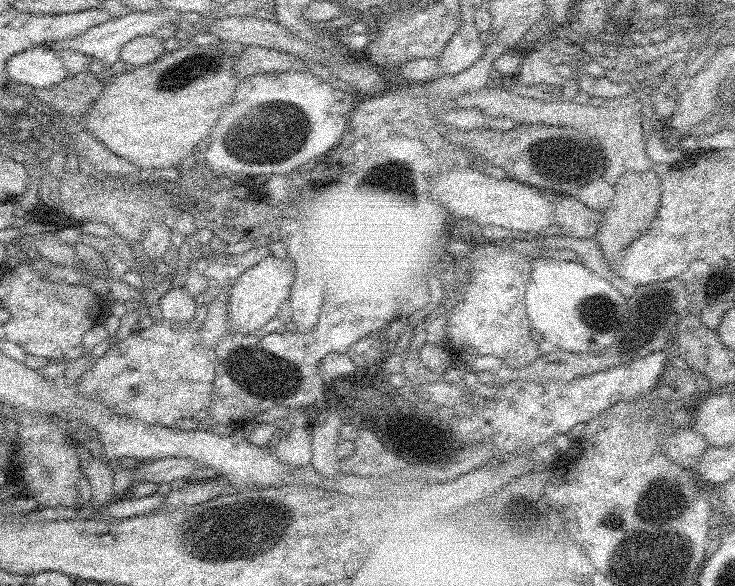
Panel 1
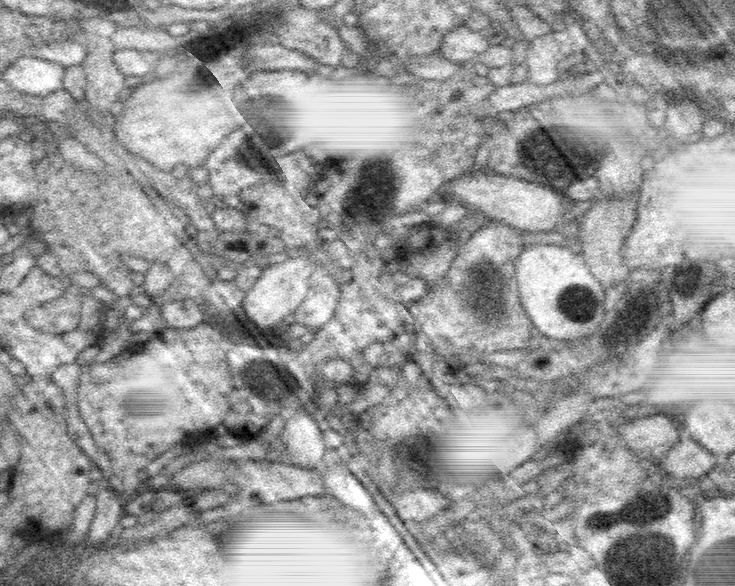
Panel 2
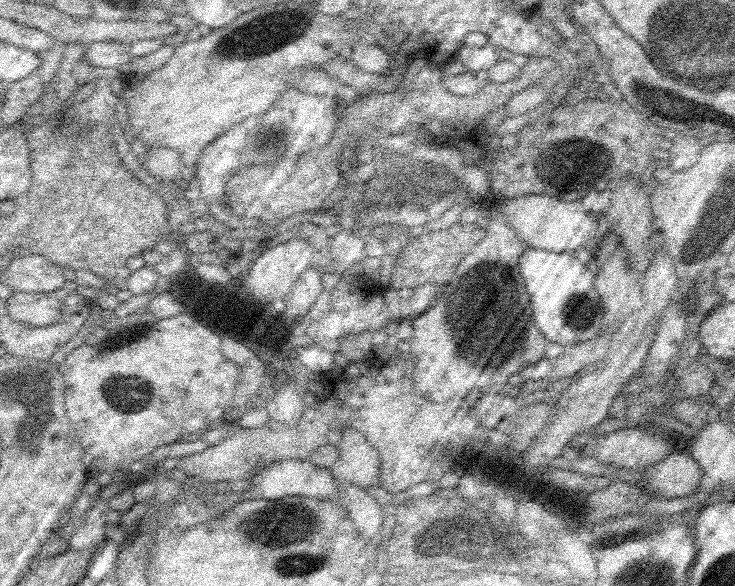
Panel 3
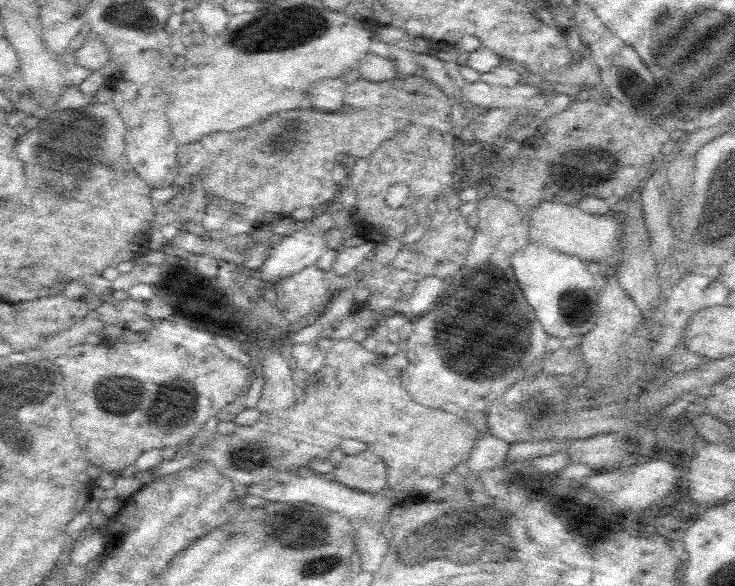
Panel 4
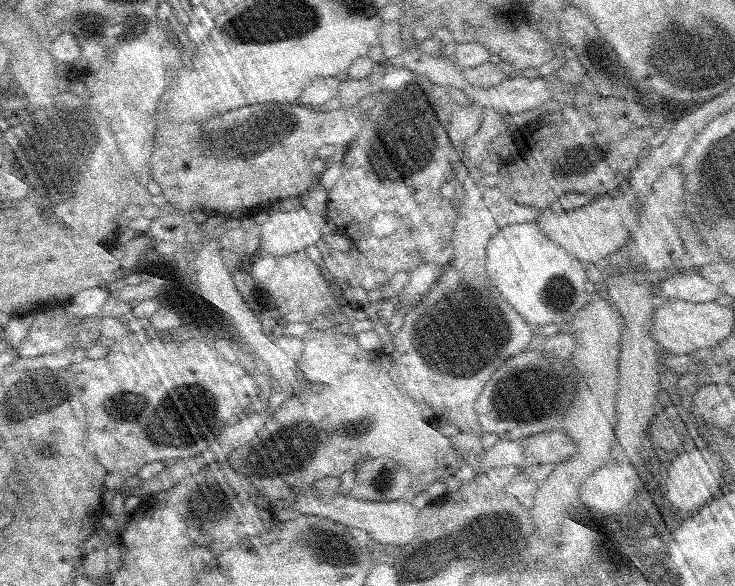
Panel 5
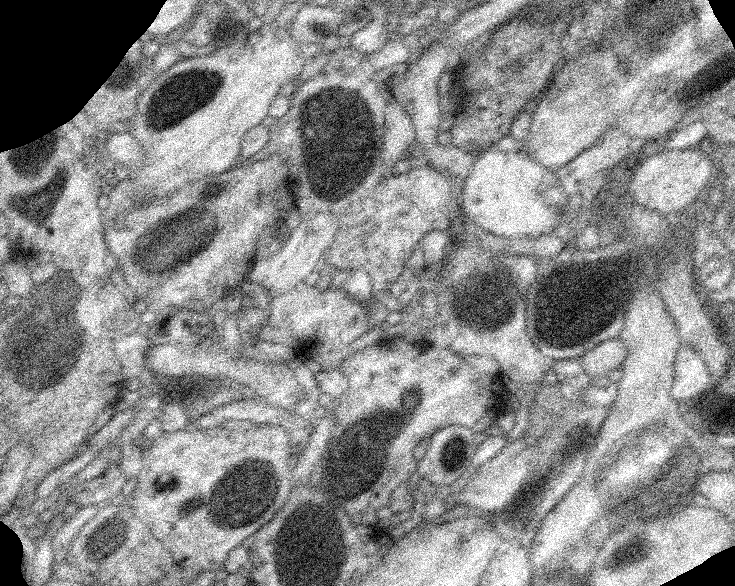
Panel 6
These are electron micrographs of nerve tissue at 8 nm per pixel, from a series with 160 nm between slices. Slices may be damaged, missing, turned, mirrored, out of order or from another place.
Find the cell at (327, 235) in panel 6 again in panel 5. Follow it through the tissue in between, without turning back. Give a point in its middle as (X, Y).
(288, 231)

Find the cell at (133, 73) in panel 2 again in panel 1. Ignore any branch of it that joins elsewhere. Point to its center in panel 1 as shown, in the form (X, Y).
(147, 48)

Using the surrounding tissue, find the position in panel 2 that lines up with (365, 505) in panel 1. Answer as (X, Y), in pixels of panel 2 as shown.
(374, 516)

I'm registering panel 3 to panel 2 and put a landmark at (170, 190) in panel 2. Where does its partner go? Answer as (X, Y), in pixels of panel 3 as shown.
(161, 179)

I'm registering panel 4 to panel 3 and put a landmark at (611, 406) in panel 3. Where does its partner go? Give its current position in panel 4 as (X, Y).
(611, 406)

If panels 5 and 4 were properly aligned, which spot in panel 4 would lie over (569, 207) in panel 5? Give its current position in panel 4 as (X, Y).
(584, 216)

